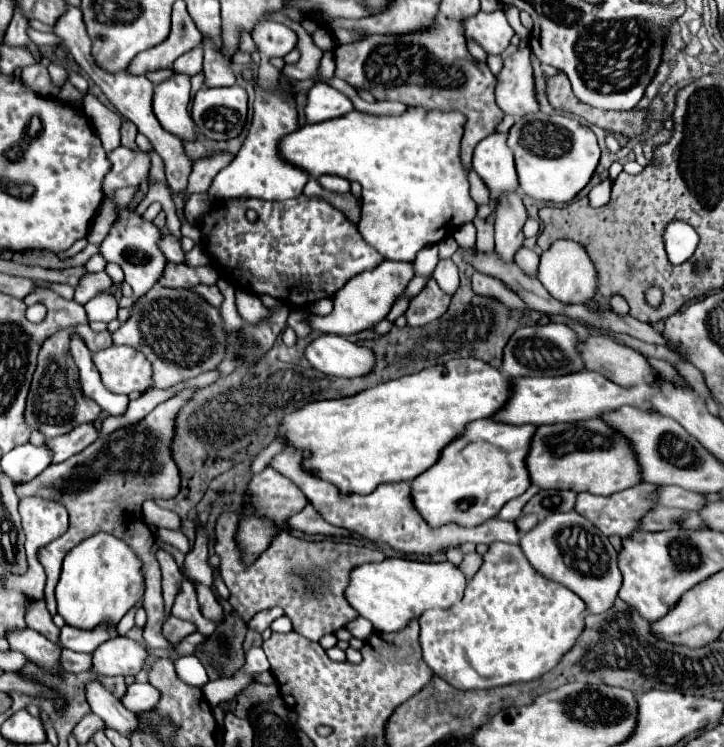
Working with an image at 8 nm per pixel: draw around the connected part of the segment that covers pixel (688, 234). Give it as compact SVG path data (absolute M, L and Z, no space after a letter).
M681 221L669 223L665 231L665 249L667 259L672 265L680 265L683 261L687 261L697 249L697 243L699 243L699 237L693 231L693 227Z

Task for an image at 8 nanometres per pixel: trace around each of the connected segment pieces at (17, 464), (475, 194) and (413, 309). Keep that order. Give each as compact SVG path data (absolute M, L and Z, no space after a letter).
M25 443L19 447L13 447L9 453L3 455L1 467L3 471L15 481L31 481L35 479L41 471L45 471L51 465L51 449L47 443L43 445L33 445Z
M475 171L469 173L469 183L471 183L473 201L477 205L487 205L489 203L489 189L487 189L487 185L481 181L481 177Z
M429 279L427 287L415 297L411 299L409 309L405 311L407 317L407 325L409 327L423 327L435 319L439 319L447 307L449 307L449 295L445 295L439 285L435 283L435 279Z

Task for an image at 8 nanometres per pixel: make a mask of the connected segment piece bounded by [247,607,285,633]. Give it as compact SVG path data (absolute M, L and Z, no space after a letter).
M273 607L273 609L267 609L267 611L257 613L247 625L249 625L251 629L257 629L259 633L263 633L275 619L279 619L279 617L283 617L283 615L285 615L285 611L283 611L281 607Z

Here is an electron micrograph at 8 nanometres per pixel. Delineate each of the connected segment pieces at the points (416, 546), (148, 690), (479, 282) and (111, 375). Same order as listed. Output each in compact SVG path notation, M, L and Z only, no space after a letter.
M285 447L281 453L277 453L269 467L273 467L277 473L291 479L307 497L307 501L323 515L323 519L335 527L349 529L365 539L381 541L391 545L397 551L403 553L417 553L417 555L433 555L437 551L445 551L449 547L459 547L463 543L485 543L491 545L495 541L505 543L519 543L519 531L515 523L501 521L501 519L489 519L487 523L479 527L459 527L459 525L443 525L433 529L427 525L427 521L419 515L411 501L411 481L399 481L399 483L385 483L379 485L369 495L341 495L339 489L317 475L303 469L303 461L309 457L309 451L301 451L295 447Z
M133 683L127 687L127 693L121 701L133 713L145 711L149 707L153 709L155 703L159 703L159 691L155 691L151 683Z
M476 272L471 278L471 283L473 291L478 295L495 297L509 307L523 307L525 309L523 301L511 289L507 289L499 279L495 279L491 275Z
M109 347L103 351L97 351L93 355L93 363L105 383L105 387L113 393L125 393L131 391L147 391L151 381L151 363L147 357L131 347Z

